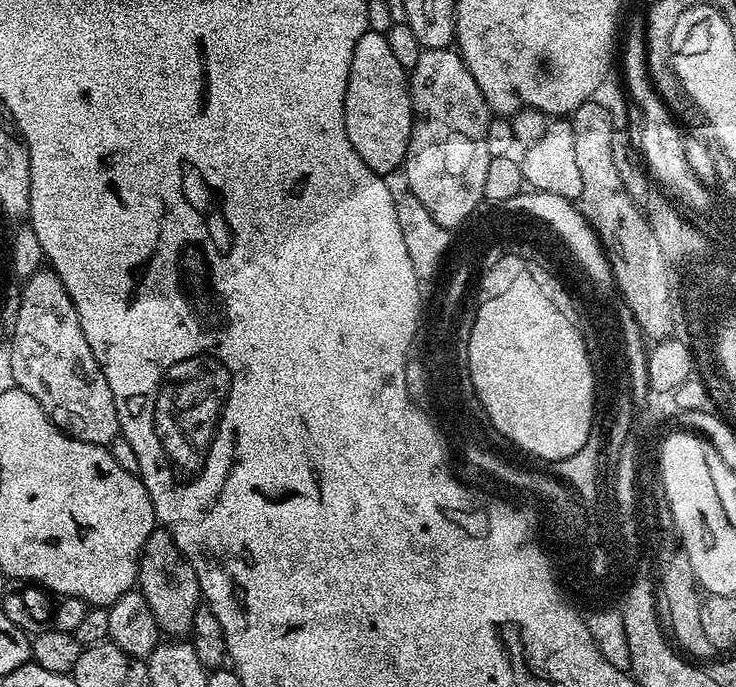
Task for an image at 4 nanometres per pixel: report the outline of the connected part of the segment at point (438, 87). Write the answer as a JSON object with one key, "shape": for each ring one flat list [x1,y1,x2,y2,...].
{"shape":[[426,48,421,51,418,62,410,70,410,91,412,133,402,165,406,178,410,178,410,194,418,198,426,210,430,210,434,222,449,230,459,229,484,200,486,166,490,166,492,161,490,150,486,150,486,130,490,119,488,103,459,51,452,48]]}

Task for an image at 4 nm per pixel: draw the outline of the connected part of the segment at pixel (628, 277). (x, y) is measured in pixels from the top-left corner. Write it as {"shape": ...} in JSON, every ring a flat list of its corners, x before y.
{"shape":[[595,99,587,100,570,116,574,130,574,151,578,153,578,171,582,173,578,209,604,248,619,299,624,300,643,335,652,342,666,340,673,335,672,276,668,273,670,265,662,256,656,233,641,205,632,200,630,194,626,194,626,186,622,186,622,178,618,178,618,166,614,166,612,149,612,116,596,103]]}

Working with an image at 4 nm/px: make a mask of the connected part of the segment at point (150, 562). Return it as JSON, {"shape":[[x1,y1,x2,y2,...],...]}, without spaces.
{"shape":[[157,526,153,530,150,538,146,538,146,546,142,546,140,551,138,591,150,604,156,625,165,637,184,638,191,633,194,614,202,604,198,578,190,562,178,550,174,538,170,538,163,526]]}

